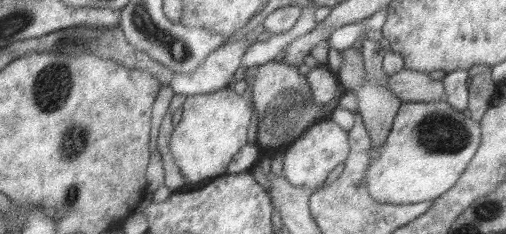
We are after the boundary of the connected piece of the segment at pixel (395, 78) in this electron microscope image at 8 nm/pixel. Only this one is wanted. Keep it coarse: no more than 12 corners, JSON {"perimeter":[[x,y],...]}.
{"perimeter":[[409,69],[387,87],[403,102],[442,101],[442,81]]}

